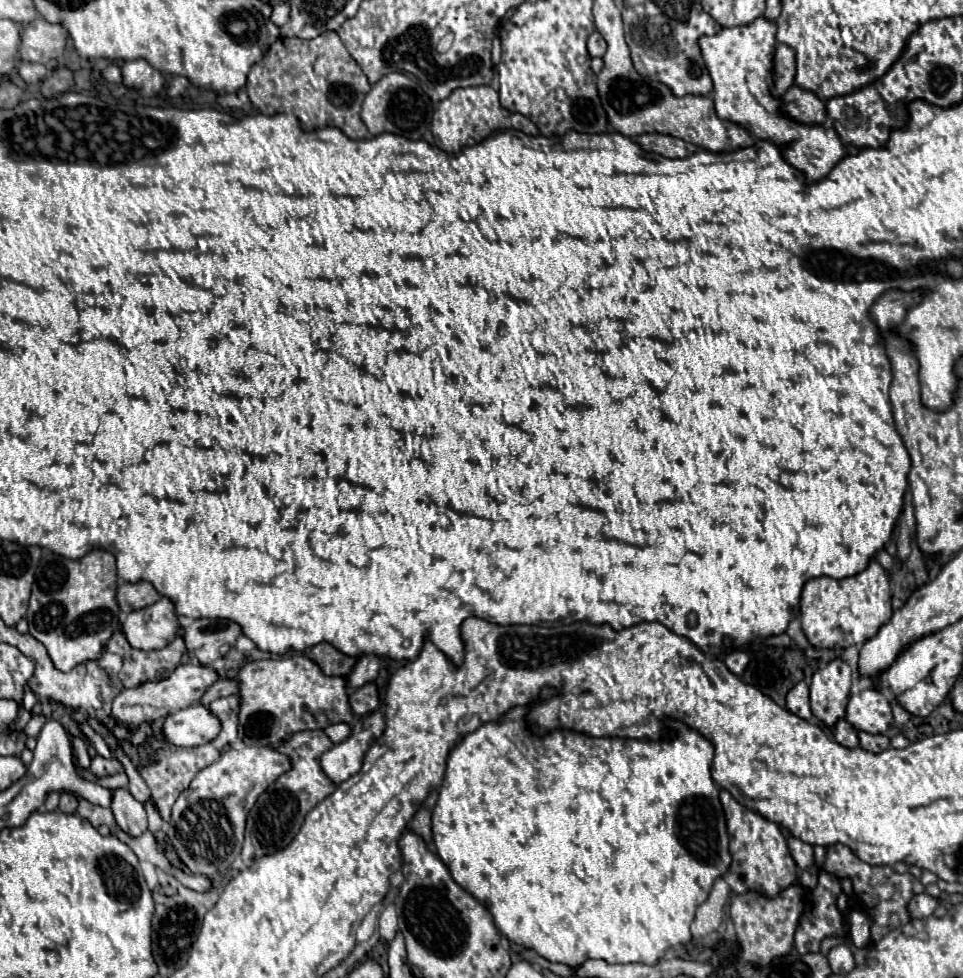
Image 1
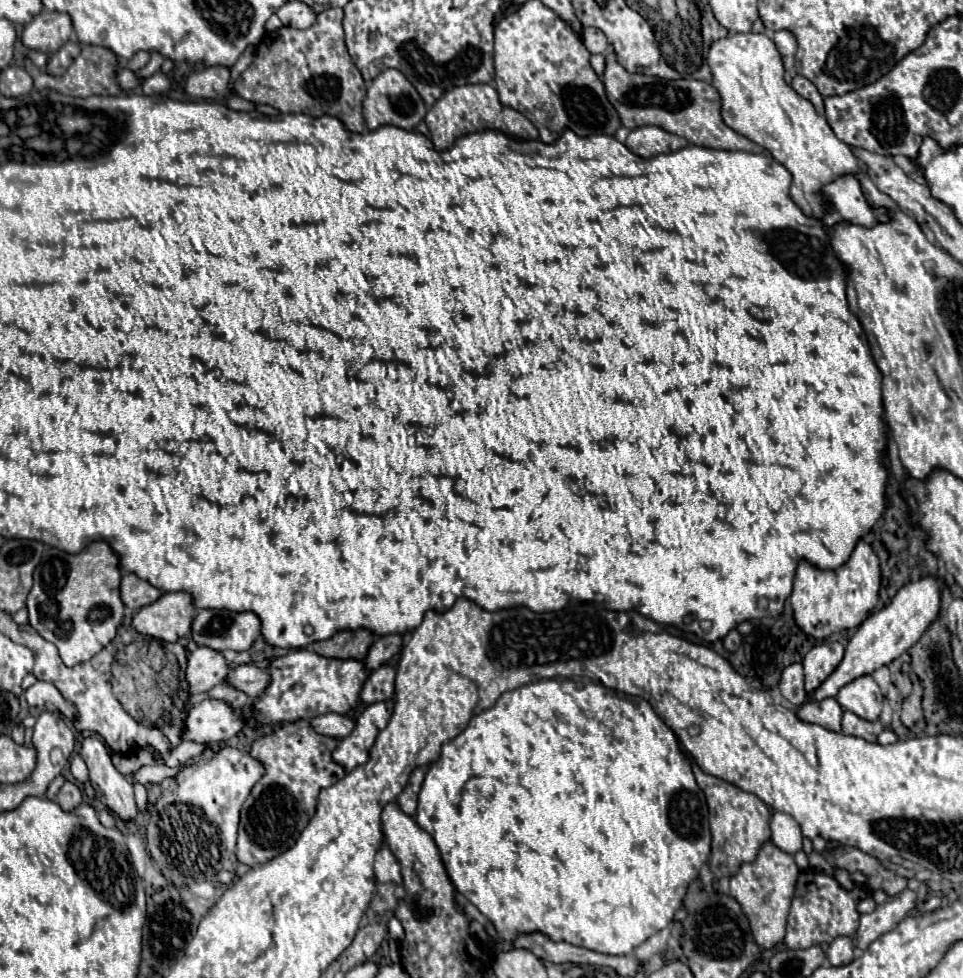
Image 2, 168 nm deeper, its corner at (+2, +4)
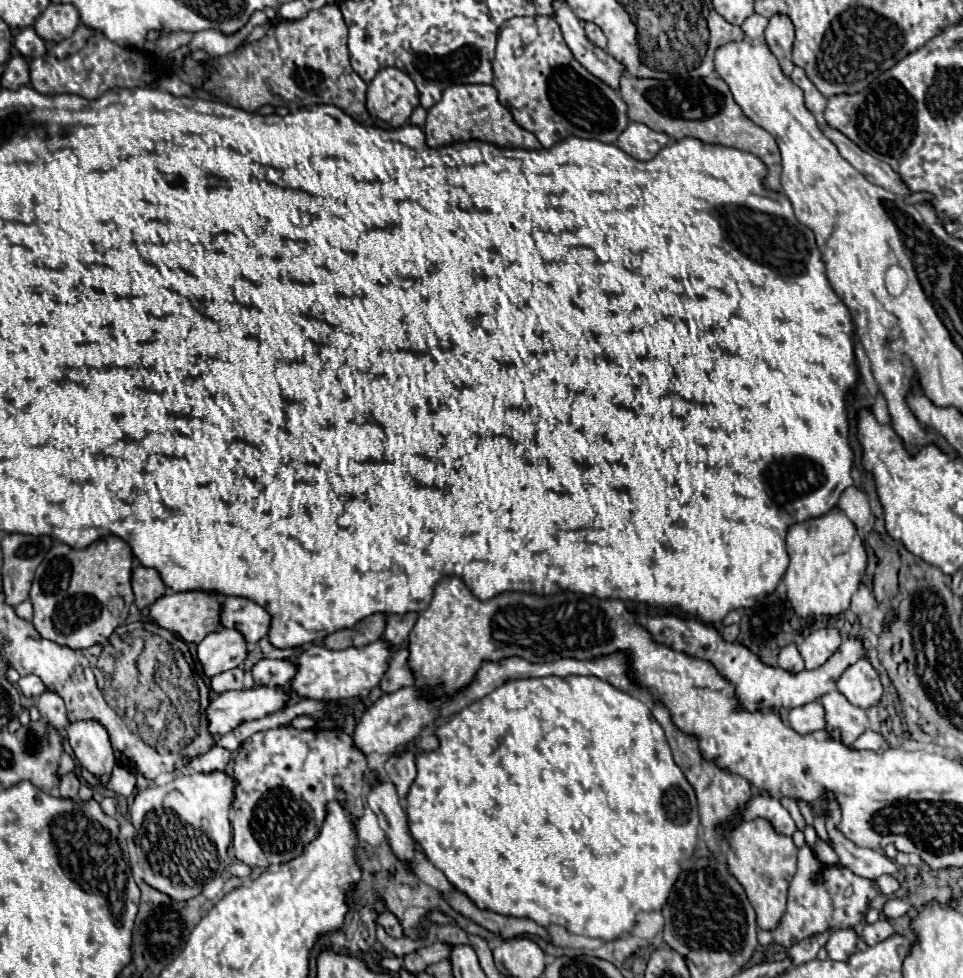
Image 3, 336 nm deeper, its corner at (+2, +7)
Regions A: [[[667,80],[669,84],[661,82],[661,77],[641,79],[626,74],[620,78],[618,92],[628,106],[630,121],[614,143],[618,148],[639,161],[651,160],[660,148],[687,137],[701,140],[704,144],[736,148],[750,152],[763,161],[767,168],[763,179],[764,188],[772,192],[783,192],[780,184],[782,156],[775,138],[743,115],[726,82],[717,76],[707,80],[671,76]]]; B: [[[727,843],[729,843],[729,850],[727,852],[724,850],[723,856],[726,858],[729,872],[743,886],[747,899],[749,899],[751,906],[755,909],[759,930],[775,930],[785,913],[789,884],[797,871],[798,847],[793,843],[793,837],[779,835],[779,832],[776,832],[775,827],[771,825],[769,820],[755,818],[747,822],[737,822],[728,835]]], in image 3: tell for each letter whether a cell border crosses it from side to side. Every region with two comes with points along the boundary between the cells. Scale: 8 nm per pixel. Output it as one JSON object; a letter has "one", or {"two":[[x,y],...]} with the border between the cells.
{"A":{"two":[[630,121],[644,123],[652,129],[664,133],[671,141]]},"B":"one"}

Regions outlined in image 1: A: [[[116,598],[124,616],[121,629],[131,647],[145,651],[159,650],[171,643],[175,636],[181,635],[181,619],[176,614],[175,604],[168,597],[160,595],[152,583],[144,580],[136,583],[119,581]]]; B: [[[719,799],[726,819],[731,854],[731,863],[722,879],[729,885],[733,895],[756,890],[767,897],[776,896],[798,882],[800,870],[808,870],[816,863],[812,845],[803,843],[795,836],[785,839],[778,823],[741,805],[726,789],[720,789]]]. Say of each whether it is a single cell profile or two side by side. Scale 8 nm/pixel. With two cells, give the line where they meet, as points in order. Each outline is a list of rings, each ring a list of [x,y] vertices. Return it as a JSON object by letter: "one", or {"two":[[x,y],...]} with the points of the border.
{"A":{"two":[[161,595],[155,602],[131,610],[123,615]]},"B":{"two":[[787,839],[788,851],[799,870]]}}

